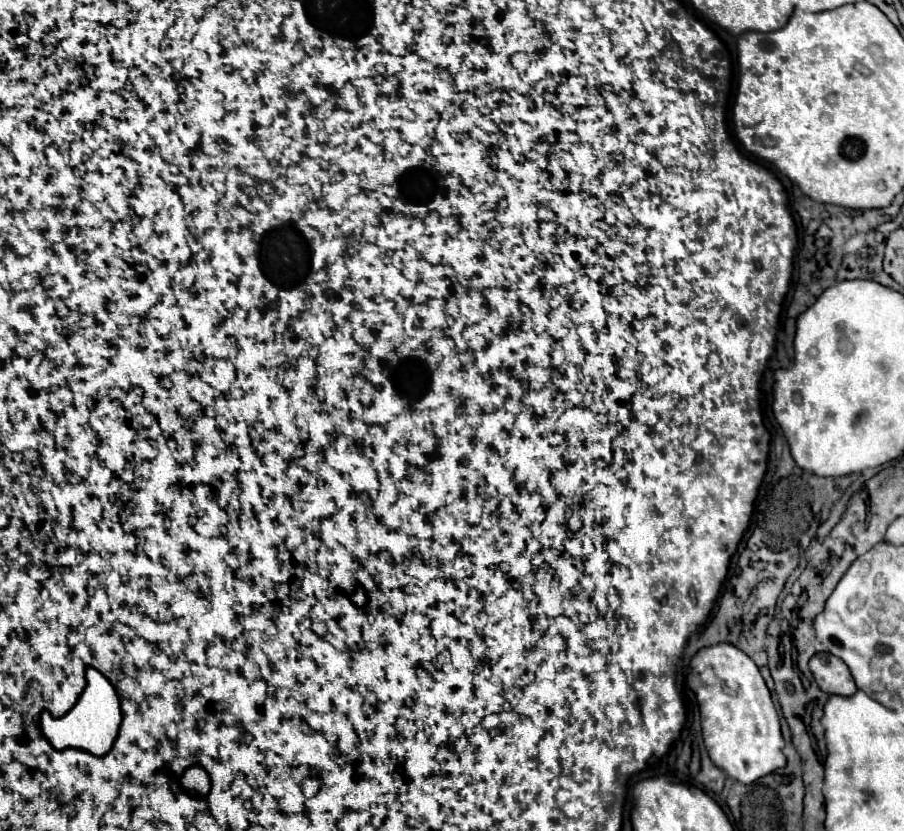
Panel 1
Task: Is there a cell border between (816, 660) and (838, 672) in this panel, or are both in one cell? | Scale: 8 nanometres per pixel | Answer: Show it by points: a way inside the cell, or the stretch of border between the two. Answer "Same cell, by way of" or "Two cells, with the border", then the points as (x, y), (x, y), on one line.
Same cell, by way of (825, 672)

